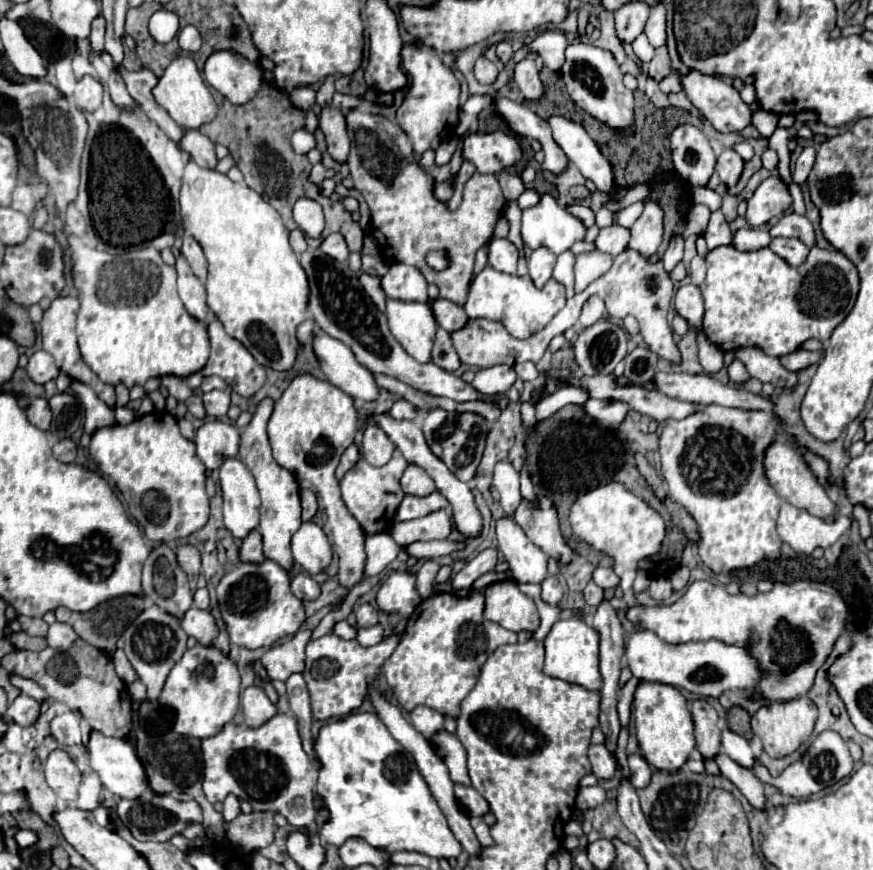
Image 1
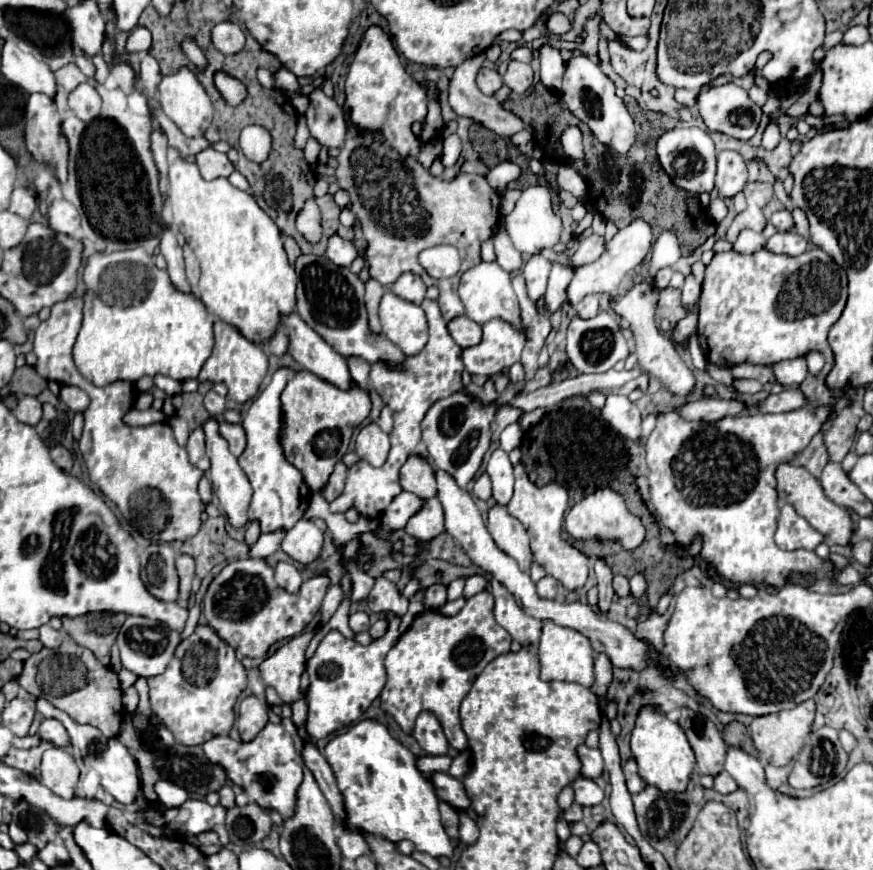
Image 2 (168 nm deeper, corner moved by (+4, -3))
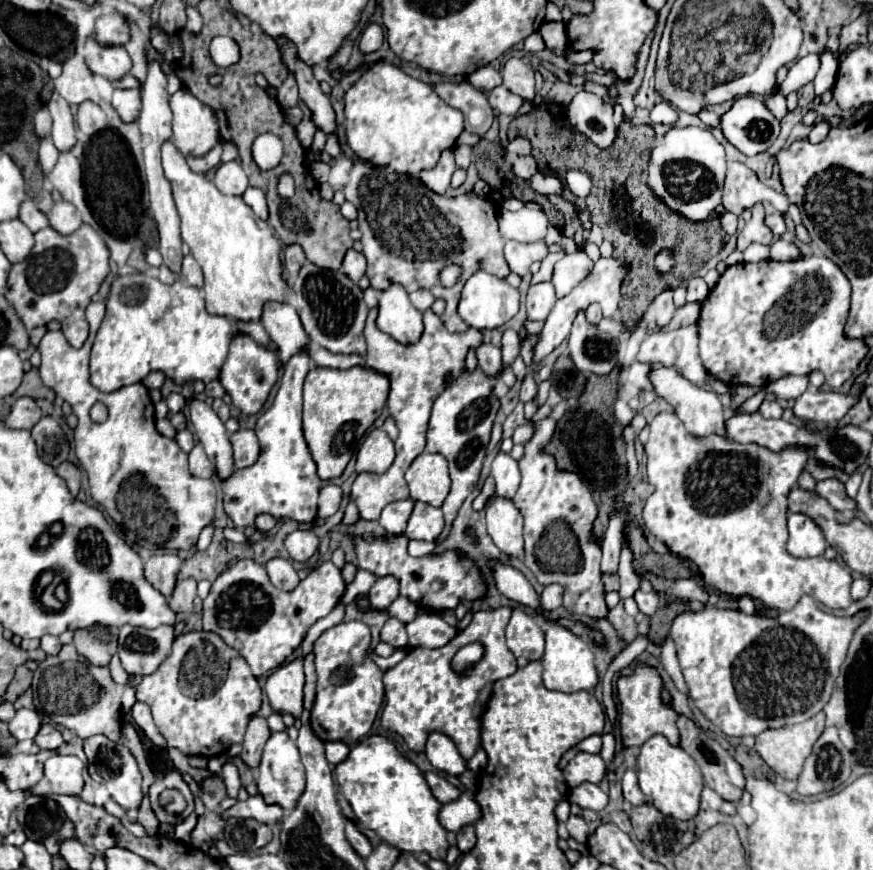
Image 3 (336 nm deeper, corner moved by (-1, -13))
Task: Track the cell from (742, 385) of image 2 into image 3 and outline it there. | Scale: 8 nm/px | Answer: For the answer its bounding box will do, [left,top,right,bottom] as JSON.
[759,400,783,418]

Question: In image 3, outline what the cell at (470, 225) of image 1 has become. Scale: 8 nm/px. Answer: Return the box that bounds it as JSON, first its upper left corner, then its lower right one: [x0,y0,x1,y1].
[343,158,509,332]

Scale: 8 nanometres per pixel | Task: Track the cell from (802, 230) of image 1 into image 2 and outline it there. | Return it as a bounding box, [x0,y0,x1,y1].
[770,210,794,232]

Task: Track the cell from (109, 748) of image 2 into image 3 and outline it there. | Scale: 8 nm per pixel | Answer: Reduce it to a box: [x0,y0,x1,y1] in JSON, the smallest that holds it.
[83,736,143,810]

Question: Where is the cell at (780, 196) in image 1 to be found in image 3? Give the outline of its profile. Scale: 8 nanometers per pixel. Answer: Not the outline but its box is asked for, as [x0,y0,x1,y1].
[737,202,773,250]

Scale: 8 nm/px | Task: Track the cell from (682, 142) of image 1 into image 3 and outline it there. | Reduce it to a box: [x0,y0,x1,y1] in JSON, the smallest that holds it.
[649,128,725,220]

